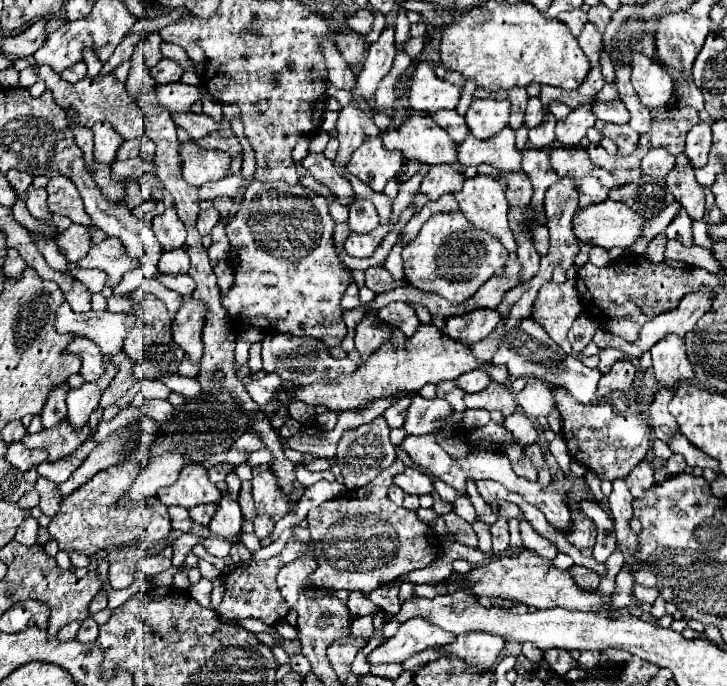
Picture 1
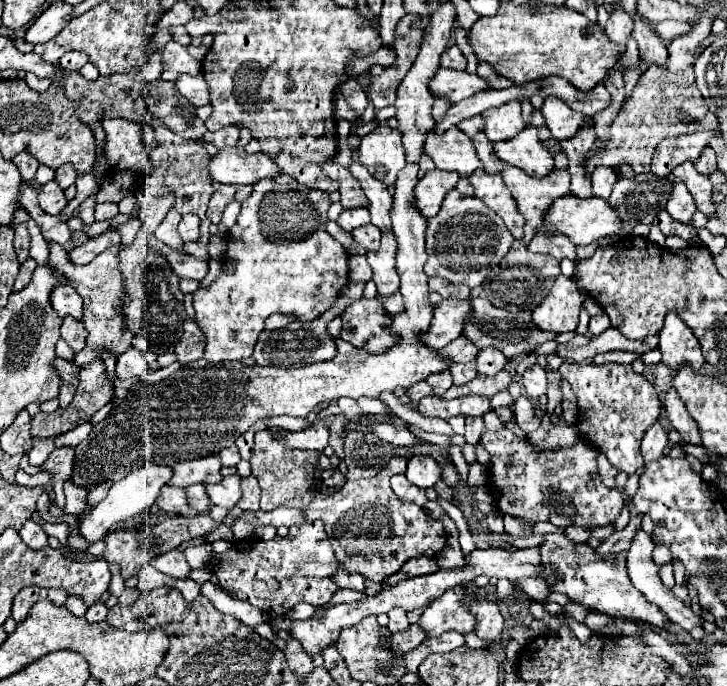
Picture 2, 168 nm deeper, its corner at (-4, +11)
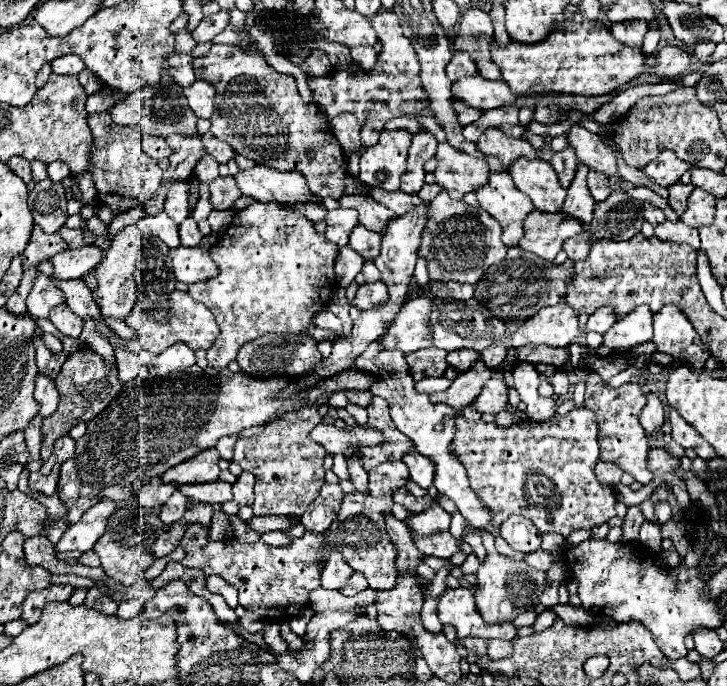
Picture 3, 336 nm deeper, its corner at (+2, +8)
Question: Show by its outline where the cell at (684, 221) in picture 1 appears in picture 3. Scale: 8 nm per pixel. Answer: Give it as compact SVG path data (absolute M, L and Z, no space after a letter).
M675 183L673 187L669 187L669 205L677 215L685 213L687 207L687 199L693 193L693 185L685 185L685 183Z

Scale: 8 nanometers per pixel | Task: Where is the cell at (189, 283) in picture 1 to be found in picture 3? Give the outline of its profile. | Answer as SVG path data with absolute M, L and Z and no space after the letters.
M177 247L169 251L173 261L173 273L181 283L199 283L217 275L217 265L213 263L207 249L201 247Z

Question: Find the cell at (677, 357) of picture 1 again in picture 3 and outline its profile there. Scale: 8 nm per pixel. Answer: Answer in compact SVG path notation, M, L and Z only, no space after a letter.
M665 305L661 307L661 311L657 311L653 315L653 341L657 343L657 351L671 355L677 361L683 361L687 365L705 365L707 357L709 357L709 349L705 347L705 343L701 343L701 337L697 335L695 327L689 323L689 319L685 319L683 311L675 305Z

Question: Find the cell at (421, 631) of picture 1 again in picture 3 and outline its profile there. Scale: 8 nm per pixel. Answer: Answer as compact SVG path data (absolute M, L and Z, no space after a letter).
M445 589L439 597L439 619L441 623L451 623L457 627L459 637L483 637L483 639L513 639L517 635L517 627L513 621L501 623L485 623L481 613L477 611L475 597L469 589Z

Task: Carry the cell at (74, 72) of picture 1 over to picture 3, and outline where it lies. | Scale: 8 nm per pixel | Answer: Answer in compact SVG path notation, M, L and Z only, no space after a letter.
M61 55L53 59L51 69L55 75L79 75L85 69L85 65L83 59L77 55Z

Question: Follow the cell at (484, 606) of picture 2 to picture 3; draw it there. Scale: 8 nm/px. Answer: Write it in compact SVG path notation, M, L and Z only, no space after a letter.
M487 531L483 535L483 545L487 549L487 559L481 563L477 571L477 587L475 587L475 601L479 613L487 623L495 623L501 619L515 619L517 609L533 609L539 605L539 597L549 585L545 571L533 571L525 561L513 561L505 555L499 555L495 549L495 537Z

